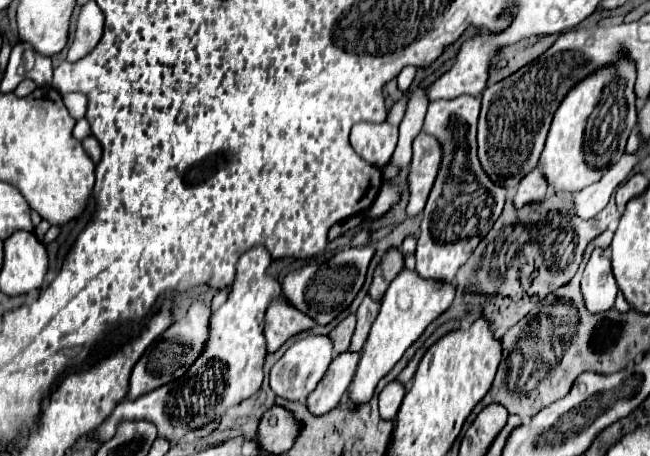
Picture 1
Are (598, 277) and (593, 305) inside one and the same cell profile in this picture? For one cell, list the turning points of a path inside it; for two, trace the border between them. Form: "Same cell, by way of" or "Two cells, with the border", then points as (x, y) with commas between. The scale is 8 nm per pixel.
Same cell, by way of (593, 291)

